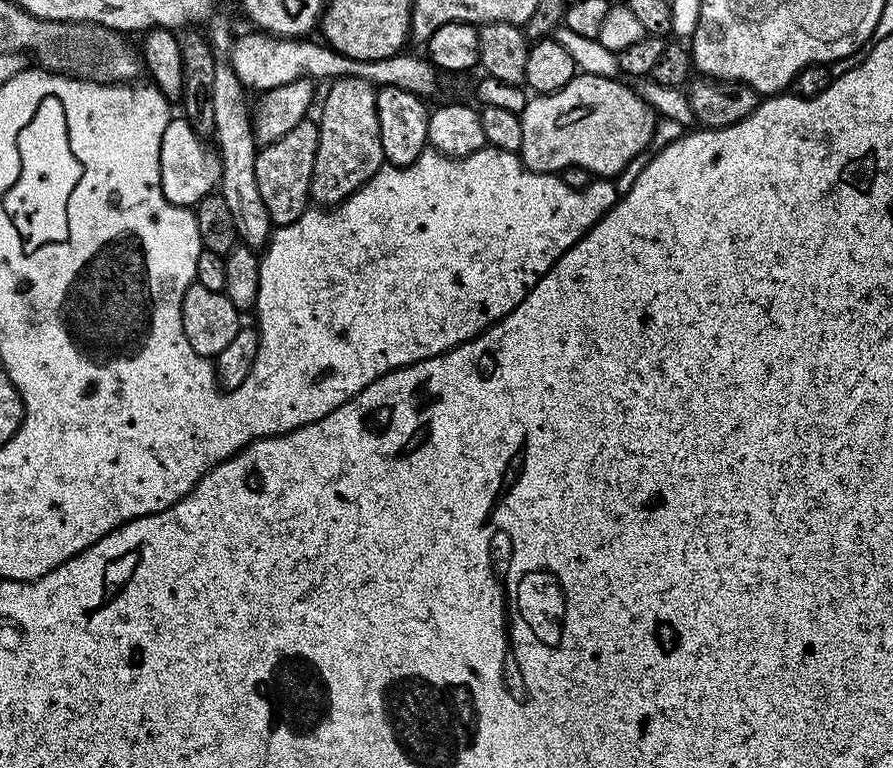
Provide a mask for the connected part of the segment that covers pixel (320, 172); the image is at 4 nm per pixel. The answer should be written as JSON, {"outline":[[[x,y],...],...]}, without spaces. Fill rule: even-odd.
{"outline":[[[342,76],[331,81],[318,123],[318,154],[314,158],[311,199],[320,206],[335,206],[353,196],[386,161],[382,154],[382,134],[378,134],[377,89],[372,81]]]}

